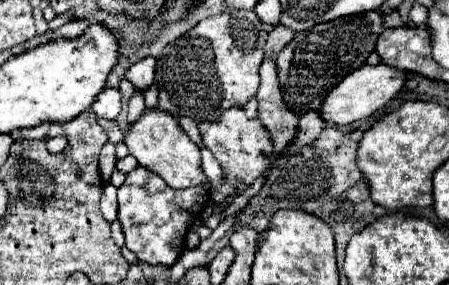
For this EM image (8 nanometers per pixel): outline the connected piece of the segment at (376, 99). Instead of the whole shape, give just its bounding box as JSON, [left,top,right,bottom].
[318,63,406,125]

